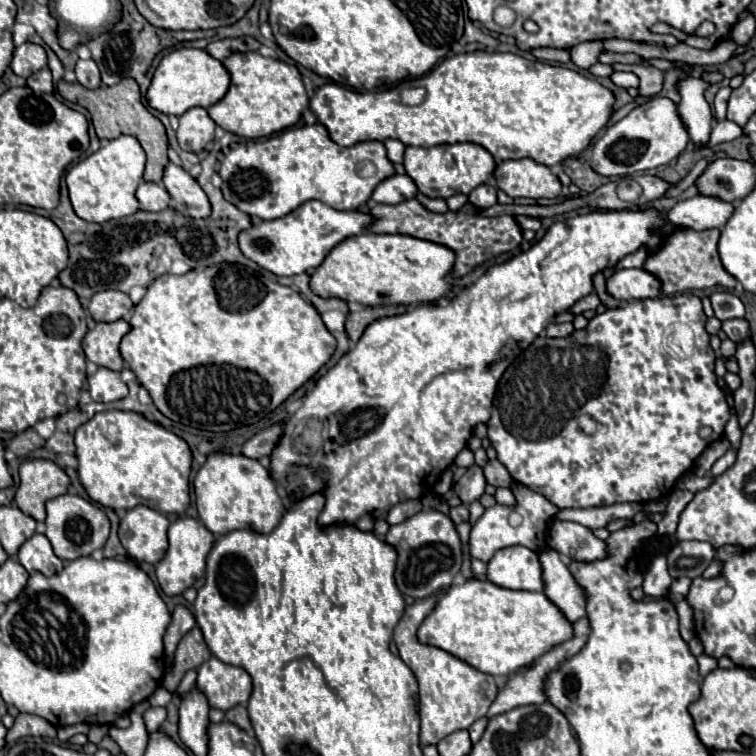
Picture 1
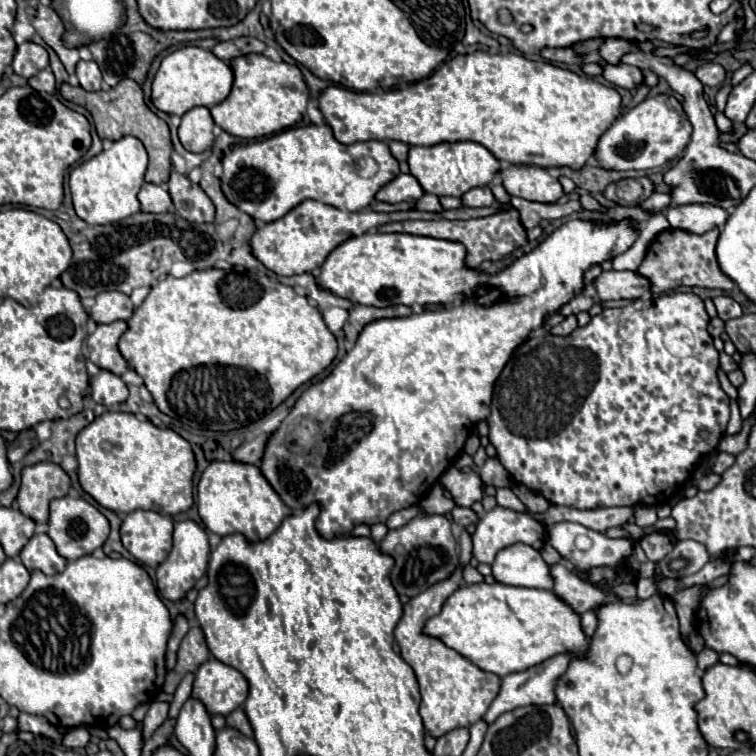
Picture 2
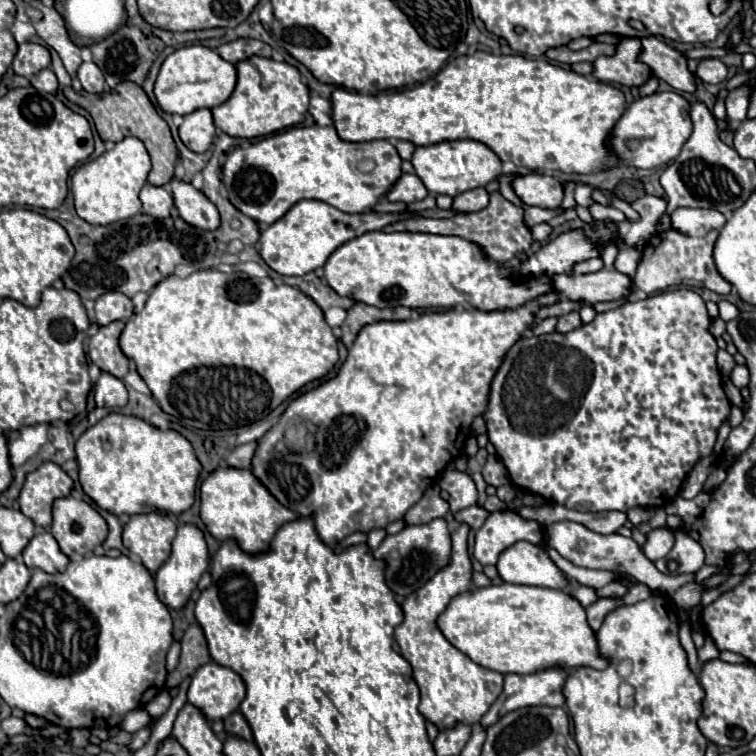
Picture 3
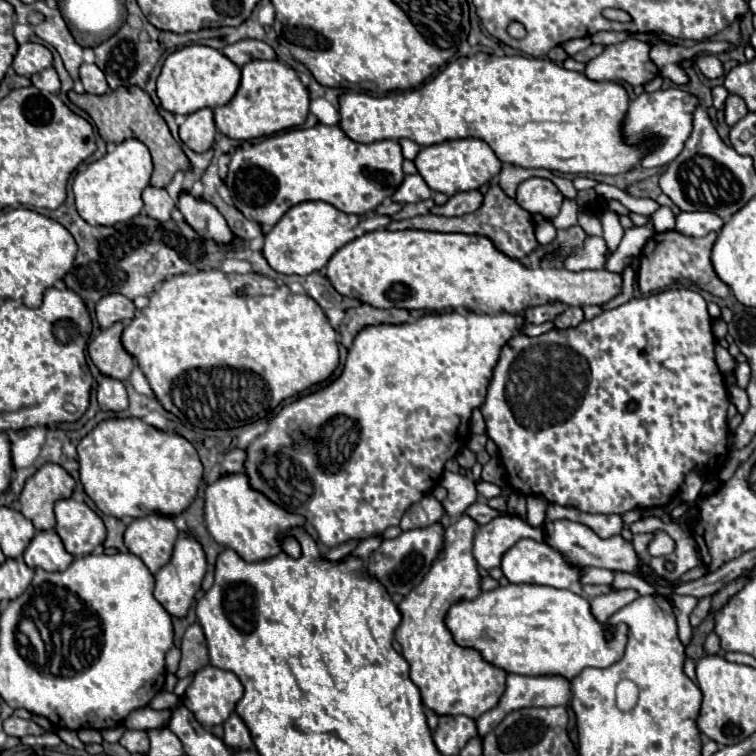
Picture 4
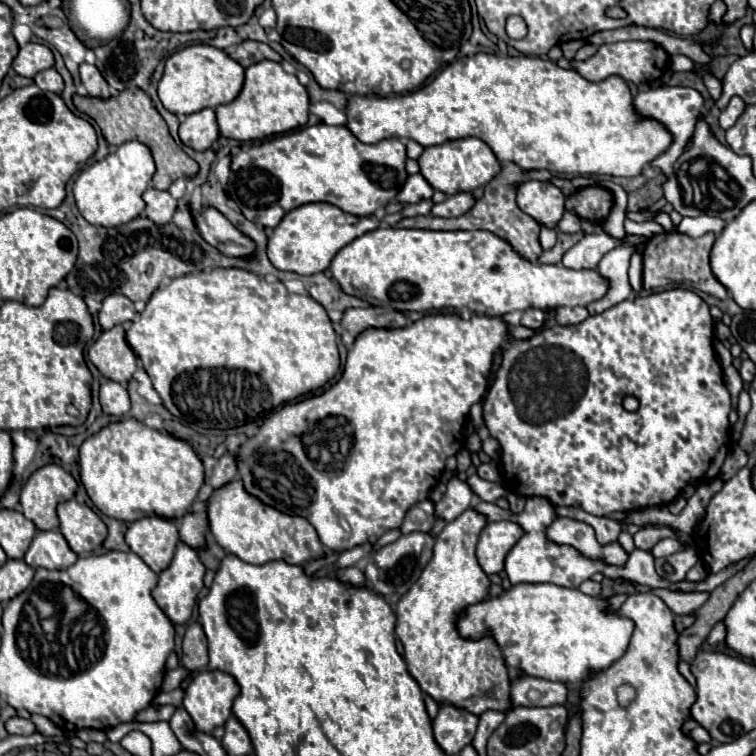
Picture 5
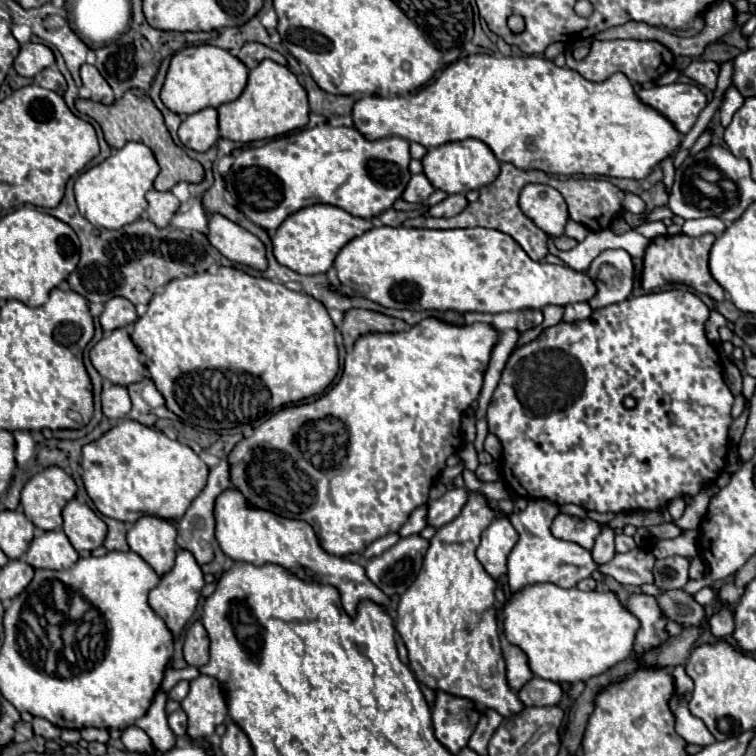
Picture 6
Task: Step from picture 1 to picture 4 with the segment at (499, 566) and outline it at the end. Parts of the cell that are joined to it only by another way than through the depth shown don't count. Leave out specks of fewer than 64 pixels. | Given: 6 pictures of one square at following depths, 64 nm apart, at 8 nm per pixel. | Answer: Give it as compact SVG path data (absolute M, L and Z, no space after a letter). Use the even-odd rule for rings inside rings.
M522 538L516 542L502 558L502 572L508 582L536 582L536 584L554 584L556 588L570 588L580 582L582 568L572 564L560 550L548 546L546 542L536 542L532 538Z

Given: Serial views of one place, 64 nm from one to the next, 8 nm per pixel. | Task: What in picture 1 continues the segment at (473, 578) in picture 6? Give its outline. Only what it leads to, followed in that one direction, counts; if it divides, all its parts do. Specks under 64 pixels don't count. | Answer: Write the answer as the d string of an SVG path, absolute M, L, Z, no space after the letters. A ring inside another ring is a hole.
M438 594L428 596L428 600L420 600L420 602L406 606L404 616L394 628L394 642L398 646L400 658L414 672L418 686L420 686L420 720L422 720L420 742L422 746L438 744L444 736L462 728L470 728L478 718L486 716L490 704L494 702L498 694L498 684L494 676L482 674L480 670L444 652L442 648L418 642L416 630L420 628L422 620L434 610L436 602L438 602Z

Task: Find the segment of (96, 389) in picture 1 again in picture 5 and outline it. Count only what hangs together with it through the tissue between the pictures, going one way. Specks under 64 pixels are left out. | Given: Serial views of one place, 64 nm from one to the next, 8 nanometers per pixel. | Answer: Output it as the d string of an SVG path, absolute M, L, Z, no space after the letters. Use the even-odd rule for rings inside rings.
M104 380L100 388L100 404L104 414L110 416L124 416L130 410L130 398L128 390L112 380Z

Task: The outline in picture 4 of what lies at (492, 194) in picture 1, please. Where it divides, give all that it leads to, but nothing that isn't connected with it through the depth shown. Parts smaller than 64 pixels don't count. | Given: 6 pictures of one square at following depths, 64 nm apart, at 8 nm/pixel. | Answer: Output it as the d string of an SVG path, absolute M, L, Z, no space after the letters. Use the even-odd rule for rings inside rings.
M478 190L458 192L458 194L450 196L446 204L434 206L432 214L440 214L440 216L462 216L462 214L474 212L476 208L480 208L480 204L482 204L482 194Z

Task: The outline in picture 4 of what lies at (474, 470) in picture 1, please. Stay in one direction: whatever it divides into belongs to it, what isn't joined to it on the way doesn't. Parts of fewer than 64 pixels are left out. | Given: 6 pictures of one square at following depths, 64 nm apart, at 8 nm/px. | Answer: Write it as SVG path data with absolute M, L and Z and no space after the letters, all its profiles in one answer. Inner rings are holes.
M444 472L440 484L444 488L448 488L448 496L442 502L442 506L450 518L462 516L466 512L466 508L476 502L478 492L470 478L466 478L462 474L454 474L454 472Z

